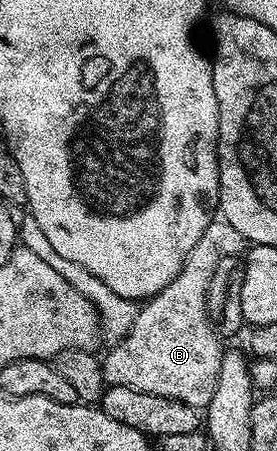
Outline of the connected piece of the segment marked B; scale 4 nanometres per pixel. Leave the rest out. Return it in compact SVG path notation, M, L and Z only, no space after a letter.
M214 219L199 243L191 247L179 275L138 308L131 331L110 348L113 350L109 354L104 354L101 370L106 386L135 387L135 391L147 391L147 395L179 399L179 403L187 403L198 411L209 406L215 383L219 383L223 341L207 311L207 291L219 262L244 254L246 249L243 235L231 223Z

